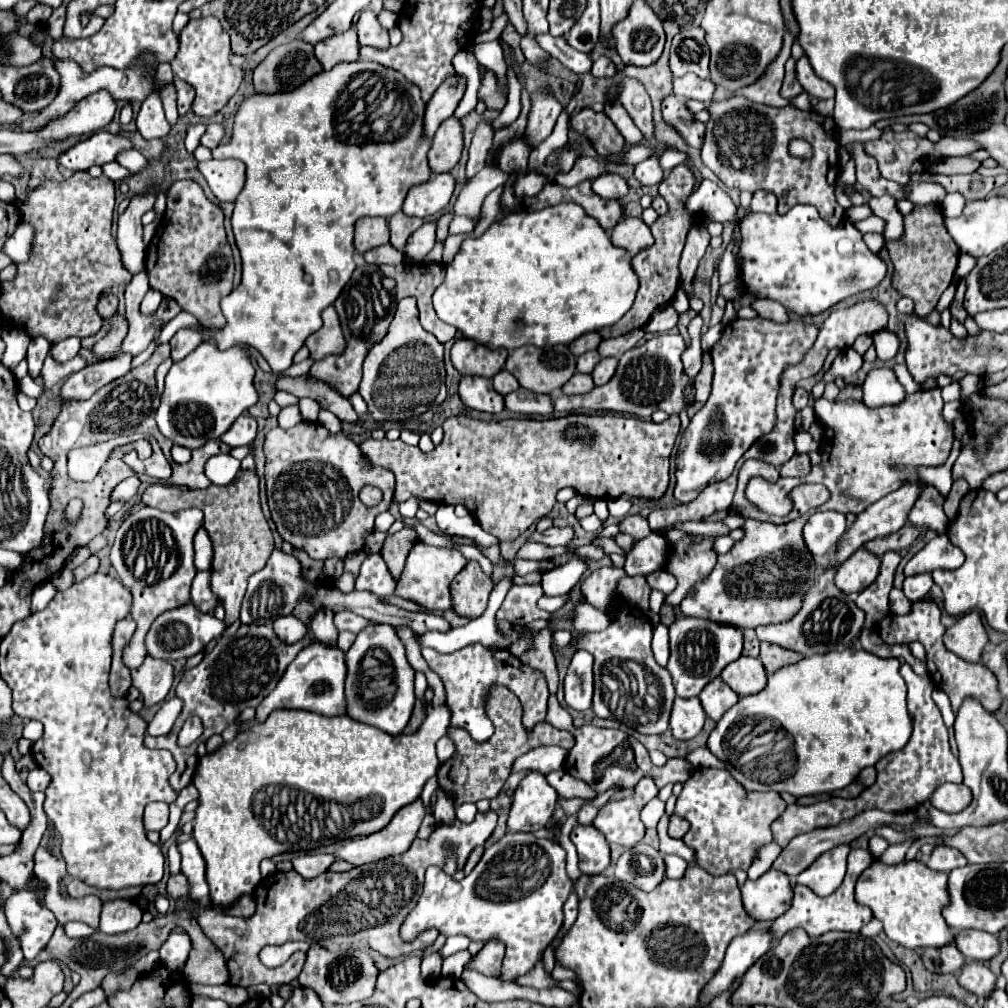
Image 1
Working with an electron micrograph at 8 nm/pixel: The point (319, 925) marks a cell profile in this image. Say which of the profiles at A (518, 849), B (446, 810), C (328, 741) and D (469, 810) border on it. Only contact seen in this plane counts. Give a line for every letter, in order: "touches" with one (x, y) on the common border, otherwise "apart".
A: touches (414, 907)
B: touches (446, 824)
C: touches (256, 886)
D: touches (465, 822)

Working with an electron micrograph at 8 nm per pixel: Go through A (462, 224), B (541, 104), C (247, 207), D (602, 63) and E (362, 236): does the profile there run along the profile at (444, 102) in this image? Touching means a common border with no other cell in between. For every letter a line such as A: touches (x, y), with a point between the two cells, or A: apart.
A: apart
B: apart
C: touches (422, 124)
D: apart
E: apart

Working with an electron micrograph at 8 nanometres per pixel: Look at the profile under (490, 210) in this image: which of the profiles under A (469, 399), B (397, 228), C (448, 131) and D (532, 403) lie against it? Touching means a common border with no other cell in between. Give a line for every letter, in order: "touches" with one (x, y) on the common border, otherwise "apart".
A: apart
B: apart
C: apart
D: apart

